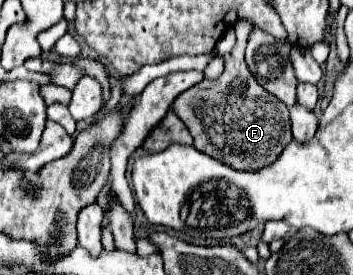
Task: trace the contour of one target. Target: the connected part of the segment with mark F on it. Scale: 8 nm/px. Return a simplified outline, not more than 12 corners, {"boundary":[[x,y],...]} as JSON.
{"boundary":[[243,60],[179,94],[173,112],[199,152],[243,172],[293,140],[287,106]]}

